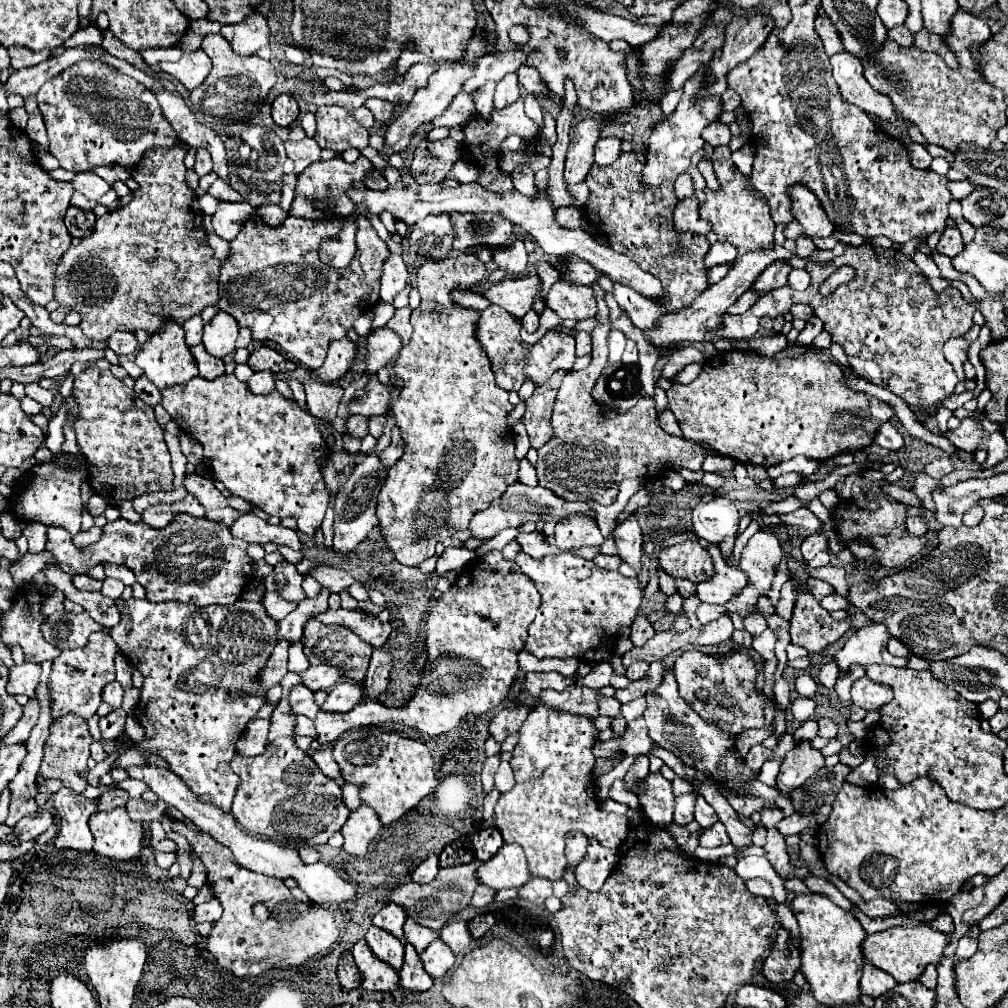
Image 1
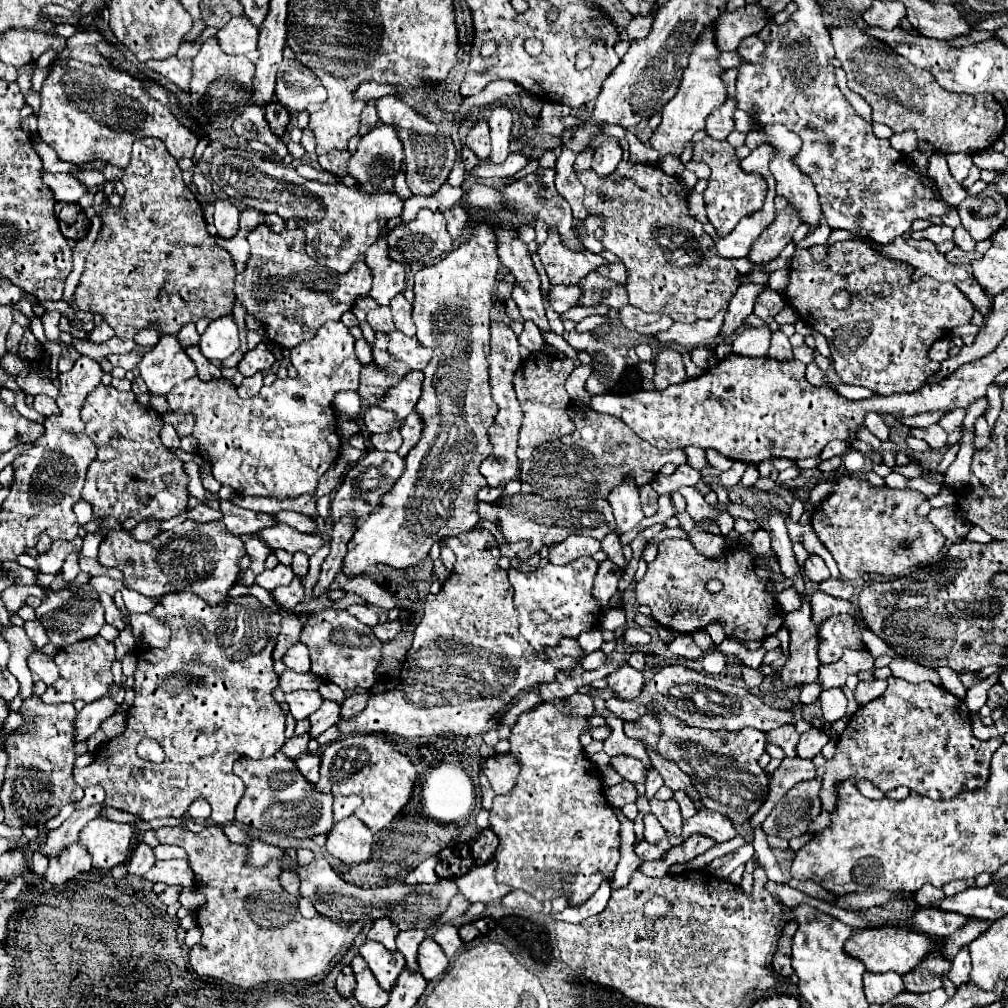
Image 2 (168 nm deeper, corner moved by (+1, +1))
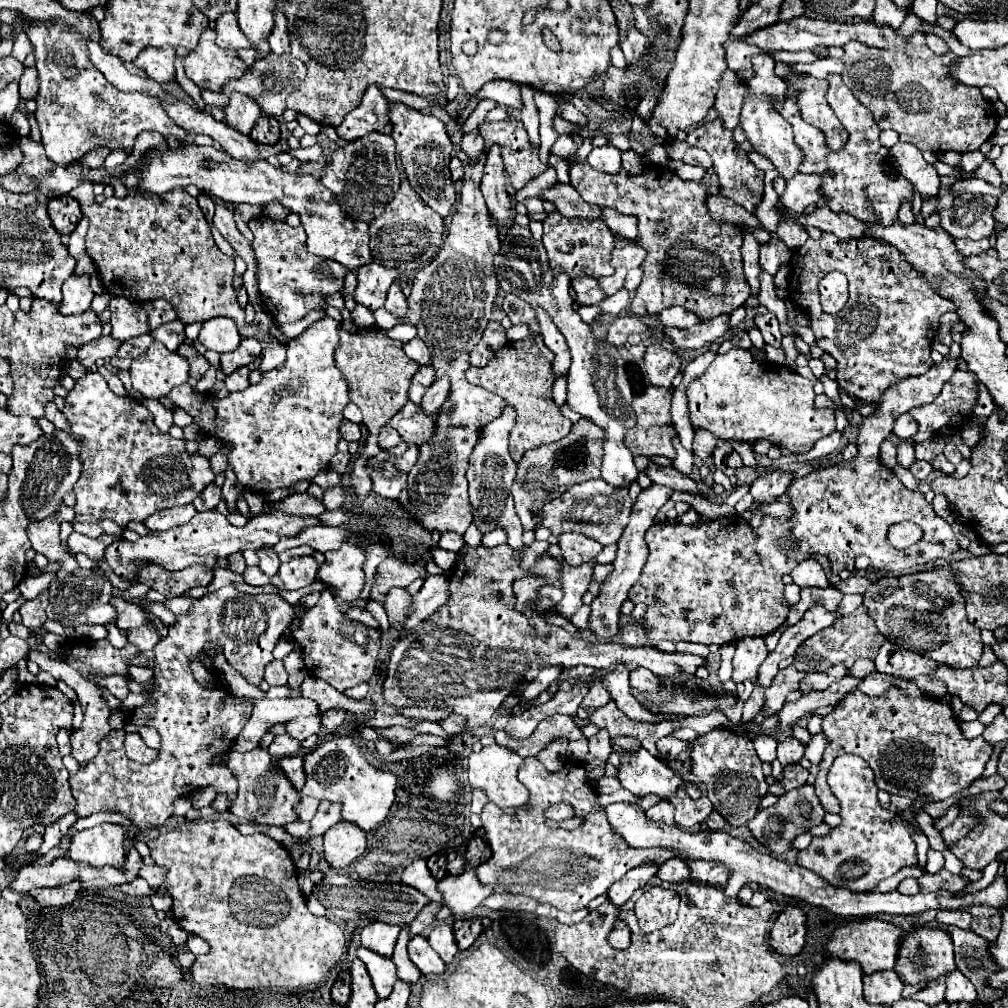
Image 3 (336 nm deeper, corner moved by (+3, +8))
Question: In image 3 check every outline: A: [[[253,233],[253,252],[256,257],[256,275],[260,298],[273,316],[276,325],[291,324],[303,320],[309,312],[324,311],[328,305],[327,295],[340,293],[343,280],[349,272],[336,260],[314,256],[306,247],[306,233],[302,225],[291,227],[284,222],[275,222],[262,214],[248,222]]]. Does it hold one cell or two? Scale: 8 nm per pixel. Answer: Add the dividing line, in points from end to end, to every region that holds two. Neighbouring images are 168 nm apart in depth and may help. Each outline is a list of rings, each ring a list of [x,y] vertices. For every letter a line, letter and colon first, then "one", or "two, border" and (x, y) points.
A: one

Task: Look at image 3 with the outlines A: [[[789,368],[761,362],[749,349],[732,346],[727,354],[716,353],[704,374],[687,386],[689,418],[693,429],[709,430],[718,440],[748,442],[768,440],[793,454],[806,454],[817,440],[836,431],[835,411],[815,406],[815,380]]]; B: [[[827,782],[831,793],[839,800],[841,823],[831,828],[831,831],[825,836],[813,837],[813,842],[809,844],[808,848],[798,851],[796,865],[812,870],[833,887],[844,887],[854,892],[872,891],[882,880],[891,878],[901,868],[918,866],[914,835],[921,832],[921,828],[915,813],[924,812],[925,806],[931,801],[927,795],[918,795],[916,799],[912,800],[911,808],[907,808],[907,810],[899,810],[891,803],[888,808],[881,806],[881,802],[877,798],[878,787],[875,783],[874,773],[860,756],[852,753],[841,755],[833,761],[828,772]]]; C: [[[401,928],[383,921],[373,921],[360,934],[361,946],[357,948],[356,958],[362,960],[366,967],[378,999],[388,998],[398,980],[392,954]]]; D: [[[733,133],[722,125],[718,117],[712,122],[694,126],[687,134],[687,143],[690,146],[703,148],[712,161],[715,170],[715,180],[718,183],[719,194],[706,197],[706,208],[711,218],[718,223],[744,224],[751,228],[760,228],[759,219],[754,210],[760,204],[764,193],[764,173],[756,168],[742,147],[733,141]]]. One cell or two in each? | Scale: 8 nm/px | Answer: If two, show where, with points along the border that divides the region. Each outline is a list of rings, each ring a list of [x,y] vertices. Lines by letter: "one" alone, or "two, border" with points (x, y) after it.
A: one
B: one
C: two, border (361, 946), (369, 947), (379, 954), (391, 957)
D: two, border (718, 194), (730, 198), (744, 209), (753, 213)

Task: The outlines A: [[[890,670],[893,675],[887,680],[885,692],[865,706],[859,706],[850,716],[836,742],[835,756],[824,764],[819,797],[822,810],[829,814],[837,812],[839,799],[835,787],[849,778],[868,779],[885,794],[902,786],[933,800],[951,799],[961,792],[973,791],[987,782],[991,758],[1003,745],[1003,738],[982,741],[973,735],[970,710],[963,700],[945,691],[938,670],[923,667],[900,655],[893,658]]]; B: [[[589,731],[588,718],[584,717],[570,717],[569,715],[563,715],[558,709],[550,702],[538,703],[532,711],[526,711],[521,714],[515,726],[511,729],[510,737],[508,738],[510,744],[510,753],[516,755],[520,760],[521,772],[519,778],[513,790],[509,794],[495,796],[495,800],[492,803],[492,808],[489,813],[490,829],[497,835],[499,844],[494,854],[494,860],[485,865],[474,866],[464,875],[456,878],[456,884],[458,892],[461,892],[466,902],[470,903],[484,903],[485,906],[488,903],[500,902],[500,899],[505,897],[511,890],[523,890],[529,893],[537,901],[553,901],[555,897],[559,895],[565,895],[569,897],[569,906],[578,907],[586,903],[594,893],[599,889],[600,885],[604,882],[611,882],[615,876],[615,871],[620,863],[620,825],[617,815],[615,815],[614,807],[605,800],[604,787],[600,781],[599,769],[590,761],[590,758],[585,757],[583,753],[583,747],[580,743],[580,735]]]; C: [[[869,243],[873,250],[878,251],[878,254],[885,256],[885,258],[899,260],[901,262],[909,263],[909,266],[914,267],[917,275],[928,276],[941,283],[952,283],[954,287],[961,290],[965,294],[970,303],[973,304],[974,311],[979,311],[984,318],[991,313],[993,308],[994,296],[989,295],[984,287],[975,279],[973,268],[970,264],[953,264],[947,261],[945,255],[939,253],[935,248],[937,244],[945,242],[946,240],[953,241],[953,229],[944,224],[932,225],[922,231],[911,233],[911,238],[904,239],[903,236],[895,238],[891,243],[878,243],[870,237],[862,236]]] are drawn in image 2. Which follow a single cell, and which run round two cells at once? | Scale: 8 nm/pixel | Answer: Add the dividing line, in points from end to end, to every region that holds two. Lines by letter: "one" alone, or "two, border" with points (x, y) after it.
A: two, border (892, 676), (903, 678), (909, 682), (928, 681), (942, 686)
B: two, border (493, 861), (494, 878), (512, 889)
C: two, border (911, 238), (918, 240), (923, 237), (936, 244)

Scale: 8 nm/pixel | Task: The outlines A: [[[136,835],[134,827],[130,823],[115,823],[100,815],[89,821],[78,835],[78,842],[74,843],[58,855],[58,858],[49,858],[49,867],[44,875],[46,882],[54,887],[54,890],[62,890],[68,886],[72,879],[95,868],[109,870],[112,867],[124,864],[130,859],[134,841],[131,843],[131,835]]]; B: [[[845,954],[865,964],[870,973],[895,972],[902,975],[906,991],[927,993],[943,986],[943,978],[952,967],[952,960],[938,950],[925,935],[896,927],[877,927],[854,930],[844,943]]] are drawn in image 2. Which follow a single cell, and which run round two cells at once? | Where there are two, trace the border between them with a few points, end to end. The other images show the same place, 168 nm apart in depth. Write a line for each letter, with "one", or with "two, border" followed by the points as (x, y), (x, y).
A: two, border (78, 841), (89, 853), (92, 867)
B: two, border (935, 947), (918, 962), (902, 976)

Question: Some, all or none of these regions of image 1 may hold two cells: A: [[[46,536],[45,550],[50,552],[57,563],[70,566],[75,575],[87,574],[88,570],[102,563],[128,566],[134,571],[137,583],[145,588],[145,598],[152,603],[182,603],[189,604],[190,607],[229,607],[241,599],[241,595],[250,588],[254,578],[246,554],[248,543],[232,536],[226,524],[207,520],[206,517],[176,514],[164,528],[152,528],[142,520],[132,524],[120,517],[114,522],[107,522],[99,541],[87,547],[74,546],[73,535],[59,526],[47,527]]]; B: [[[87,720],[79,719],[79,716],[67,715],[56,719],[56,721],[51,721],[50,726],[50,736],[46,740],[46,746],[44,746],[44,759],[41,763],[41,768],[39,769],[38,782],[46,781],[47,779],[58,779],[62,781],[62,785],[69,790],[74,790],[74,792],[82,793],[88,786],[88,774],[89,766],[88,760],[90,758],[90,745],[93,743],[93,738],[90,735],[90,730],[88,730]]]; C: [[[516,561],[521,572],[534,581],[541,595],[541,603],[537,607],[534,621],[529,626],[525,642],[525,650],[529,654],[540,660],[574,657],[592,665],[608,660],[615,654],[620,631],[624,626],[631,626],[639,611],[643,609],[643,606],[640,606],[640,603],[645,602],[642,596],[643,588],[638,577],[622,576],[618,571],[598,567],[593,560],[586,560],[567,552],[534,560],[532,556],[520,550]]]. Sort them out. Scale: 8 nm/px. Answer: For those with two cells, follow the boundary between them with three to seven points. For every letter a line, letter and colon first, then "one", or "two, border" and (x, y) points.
A: one
B: one
C: one

